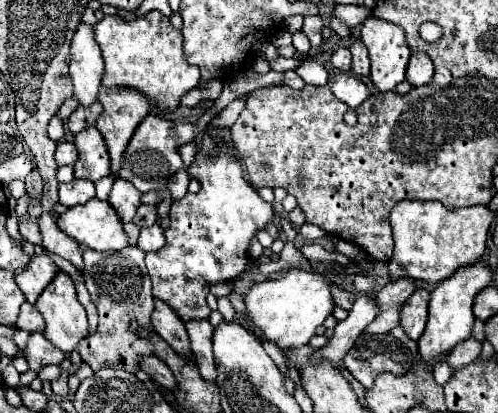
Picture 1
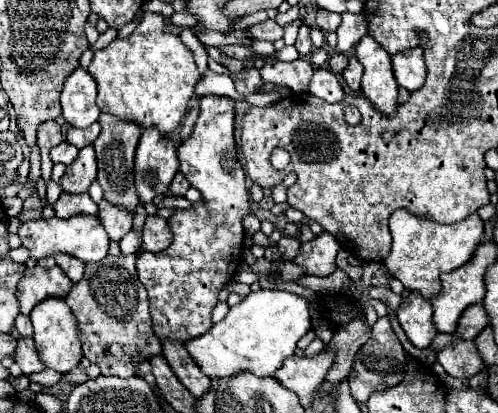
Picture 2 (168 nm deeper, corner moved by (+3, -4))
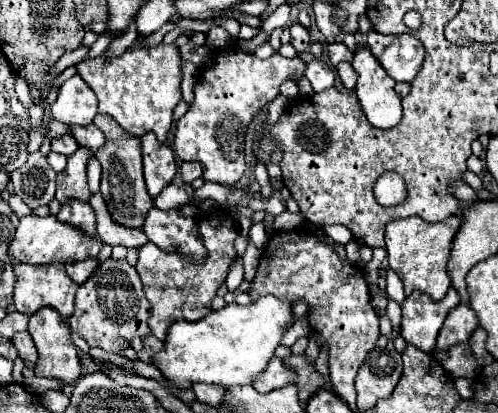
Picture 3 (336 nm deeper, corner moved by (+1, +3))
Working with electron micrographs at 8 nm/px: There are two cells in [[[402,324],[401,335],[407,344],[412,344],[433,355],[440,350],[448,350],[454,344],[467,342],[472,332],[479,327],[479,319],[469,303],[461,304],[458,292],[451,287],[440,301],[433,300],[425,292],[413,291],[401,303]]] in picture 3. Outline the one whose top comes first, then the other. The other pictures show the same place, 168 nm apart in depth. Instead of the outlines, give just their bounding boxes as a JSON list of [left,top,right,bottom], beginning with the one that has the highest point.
[[400,287,461,353],[431,303,479,355]]

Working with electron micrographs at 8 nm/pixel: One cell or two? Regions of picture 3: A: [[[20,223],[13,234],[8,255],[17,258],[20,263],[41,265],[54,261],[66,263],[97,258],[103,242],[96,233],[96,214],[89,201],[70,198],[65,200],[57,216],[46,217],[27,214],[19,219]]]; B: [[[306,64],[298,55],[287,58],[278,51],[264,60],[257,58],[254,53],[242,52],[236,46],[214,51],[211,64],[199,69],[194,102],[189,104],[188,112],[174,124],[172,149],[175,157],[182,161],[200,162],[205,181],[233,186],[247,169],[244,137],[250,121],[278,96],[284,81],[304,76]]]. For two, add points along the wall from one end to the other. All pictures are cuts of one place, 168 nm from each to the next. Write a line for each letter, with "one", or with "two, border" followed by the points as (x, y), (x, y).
A: two, border (56, 217), (62, 221), (77, 225), (88, 233), (95, 233)
B: one

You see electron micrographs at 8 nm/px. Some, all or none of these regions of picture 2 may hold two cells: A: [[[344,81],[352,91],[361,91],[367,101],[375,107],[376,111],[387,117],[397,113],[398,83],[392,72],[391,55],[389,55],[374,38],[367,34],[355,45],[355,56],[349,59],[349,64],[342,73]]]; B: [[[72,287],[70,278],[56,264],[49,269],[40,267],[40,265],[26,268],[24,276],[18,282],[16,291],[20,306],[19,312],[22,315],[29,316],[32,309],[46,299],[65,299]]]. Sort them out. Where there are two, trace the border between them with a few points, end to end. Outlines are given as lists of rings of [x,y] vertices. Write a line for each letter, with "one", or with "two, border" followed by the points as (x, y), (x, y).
A: two, border (355, 55), (362, 68), (360, 90)
B: one

